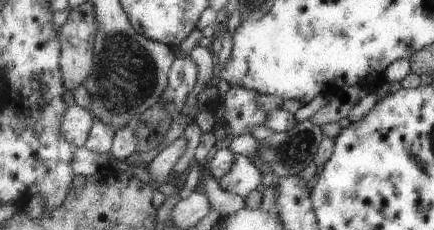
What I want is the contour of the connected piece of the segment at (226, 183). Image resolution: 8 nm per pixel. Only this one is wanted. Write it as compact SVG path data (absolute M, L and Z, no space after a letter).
M235 154L232 168L218 182L223 191L246 198L248 193L262 188L261 174L247 156Z

